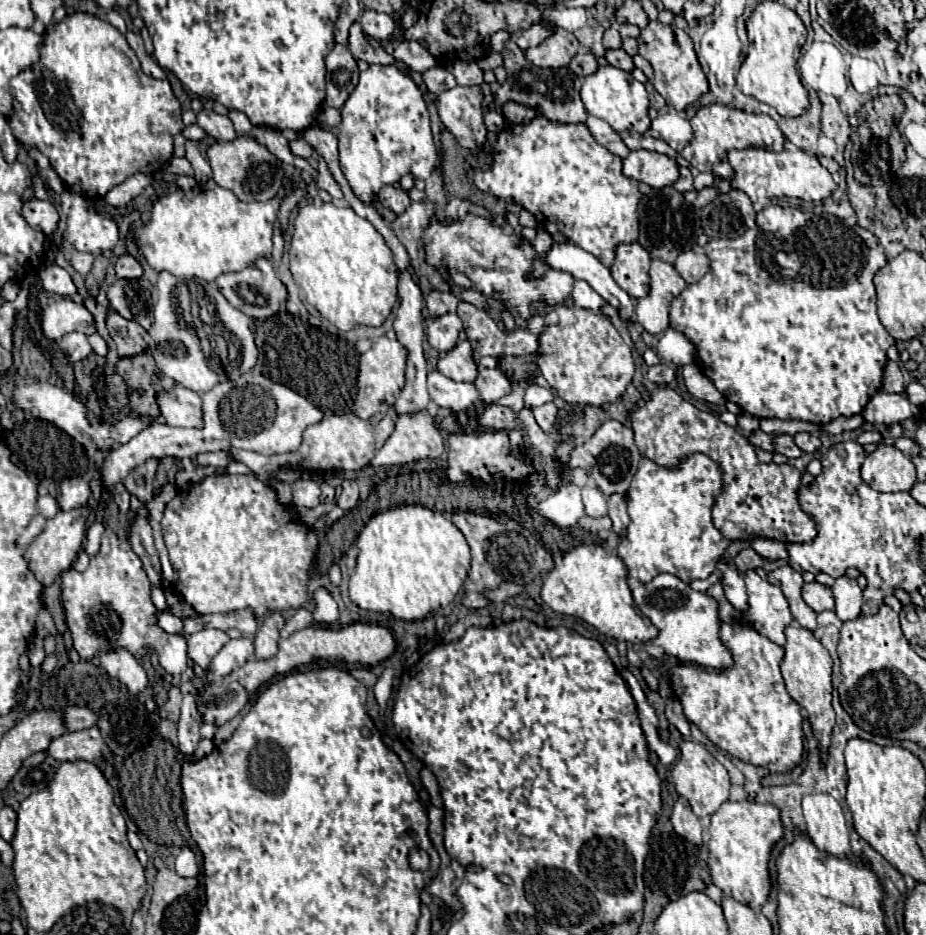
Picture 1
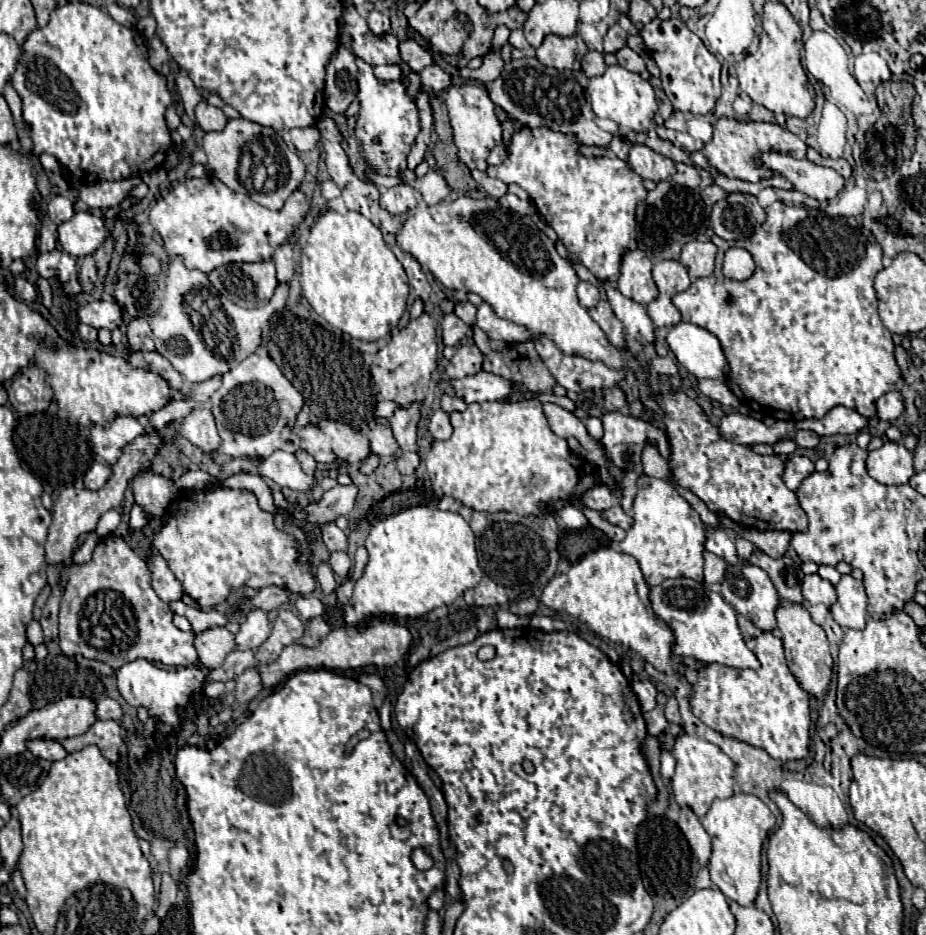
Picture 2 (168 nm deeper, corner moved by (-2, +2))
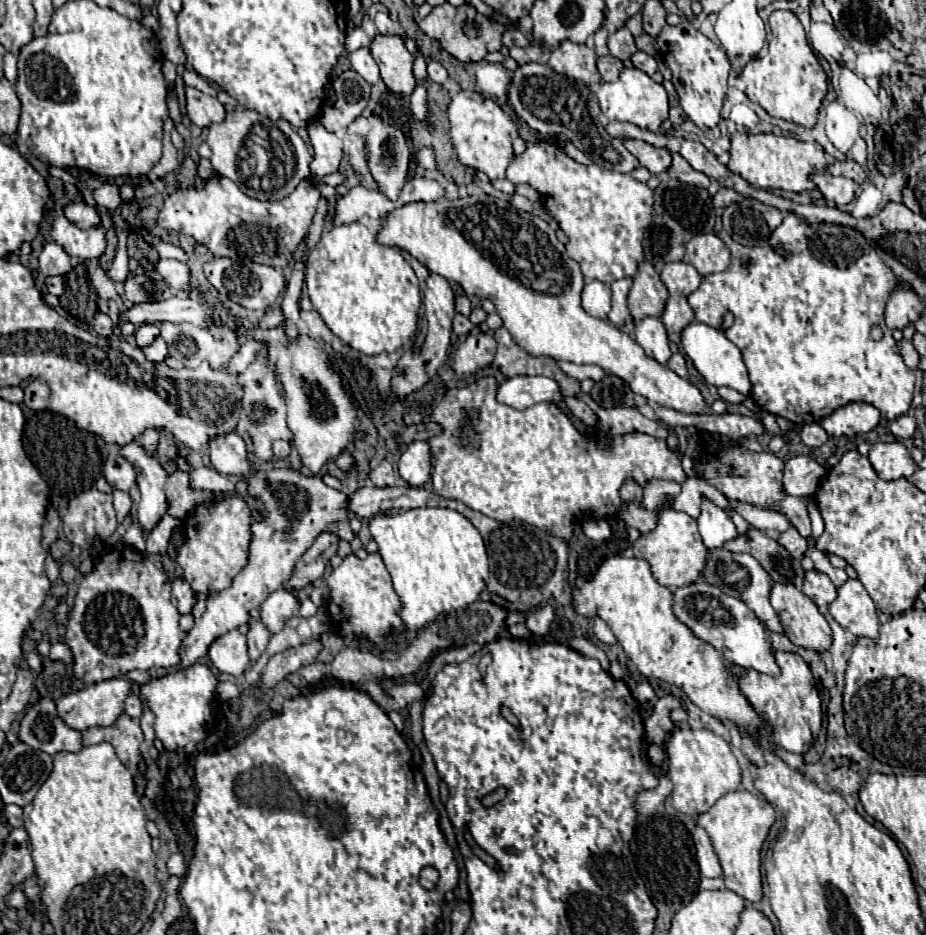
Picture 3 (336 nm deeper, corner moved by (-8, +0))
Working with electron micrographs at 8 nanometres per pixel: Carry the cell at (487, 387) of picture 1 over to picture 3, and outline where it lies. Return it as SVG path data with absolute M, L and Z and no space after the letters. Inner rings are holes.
M506 327L496 329L494 339L498 343L498 353L496 353L496 367L502 371L506 377L516 377L516 375L546 375L552 377L560 383L562 393L566 397L570 395L580 395L580 381L574 381L572 377L566 377L562 369L558 369L558 363L550 357L532 357L524 349L516 345L512 335L508 333Z

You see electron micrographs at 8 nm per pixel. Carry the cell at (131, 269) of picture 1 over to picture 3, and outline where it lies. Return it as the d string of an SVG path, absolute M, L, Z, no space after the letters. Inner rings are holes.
M160 259L156 265L156 271L164 277L164 281L168 281L170 285L174 285L176 289L190 293L192 287L192 273L188 269L186 263L174 261L174 259Z

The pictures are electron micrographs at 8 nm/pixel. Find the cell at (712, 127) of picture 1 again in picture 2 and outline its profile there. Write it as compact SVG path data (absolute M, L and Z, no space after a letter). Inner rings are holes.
M720 117L714 123L714 135L712 139L704 145L702 153L708 159L708 163L718 169L722 175L730 177L730 179L742 179L742 181L750 181L756 183L760 179L772 177L776 173L760 169L754 163L754 153L758 151L778 151L778 153L788 153L796 159L806 157L806 143L802 139L798 139L796 135L792 135L786 127L774 125L774 123L742 123L736 119L728 119L728 117Z

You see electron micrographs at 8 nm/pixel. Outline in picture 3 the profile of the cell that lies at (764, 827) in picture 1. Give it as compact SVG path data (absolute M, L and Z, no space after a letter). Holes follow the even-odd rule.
M734 791L722 795L706 813L700 813L696 819L698 827L710 833L710 841L724 869L726 887L750 903L762 899L760 849L774 823L774 817L774 809L766 799L760 799L748 791Z

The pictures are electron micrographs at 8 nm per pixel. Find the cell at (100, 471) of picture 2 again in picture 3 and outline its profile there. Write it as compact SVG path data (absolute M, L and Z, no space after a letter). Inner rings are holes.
M110 453L110 457L104 463L104 477L114 489L130 491L130 487L136 483L136 469L126 461L126 457L118 453Z

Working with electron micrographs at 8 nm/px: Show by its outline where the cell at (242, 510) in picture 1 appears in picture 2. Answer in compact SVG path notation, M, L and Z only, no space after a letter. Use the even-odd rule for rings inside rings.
M214 485L212 489L208 489L208 493L204 489L186 495L186 499L176 499L170 505L164 527L154 535L152 545L168 561L168 567L182 583L184 593L190 595L202 609L218 607L238 587L252 587L260 591L260 587L276 585L288 587L288 591L294 595L310 595L316 589L316 581L310 571L312 563L300 561L300 543L290 533L278 531L274 525L274 515L262 511L256 495L246 489L228 489L224 485Z

